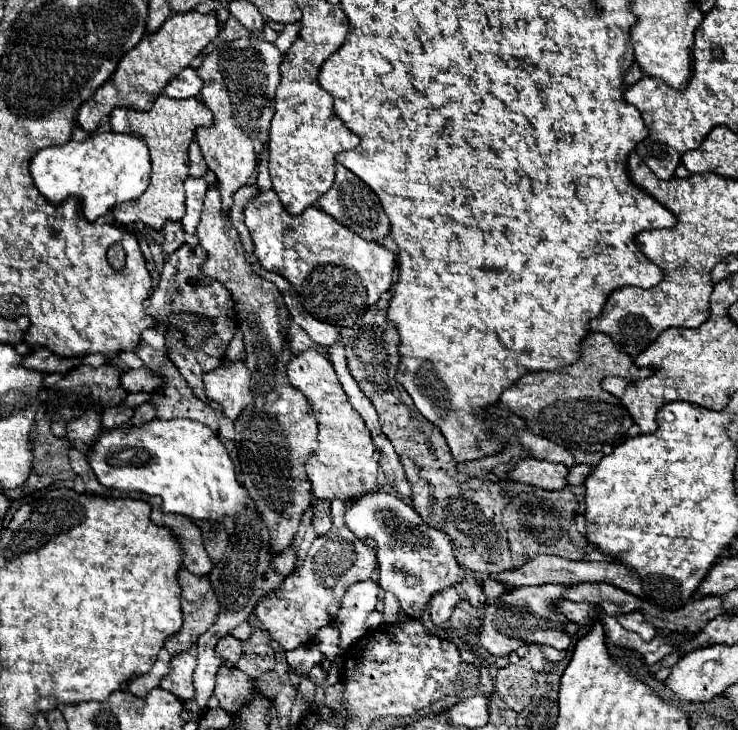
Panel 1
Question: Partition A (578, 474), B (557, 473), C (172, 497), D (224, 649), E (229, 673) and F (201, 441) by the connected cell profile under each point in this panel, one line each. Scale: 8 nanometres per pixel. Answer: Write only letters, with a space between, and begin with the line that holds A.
A
B
C F
D
E

